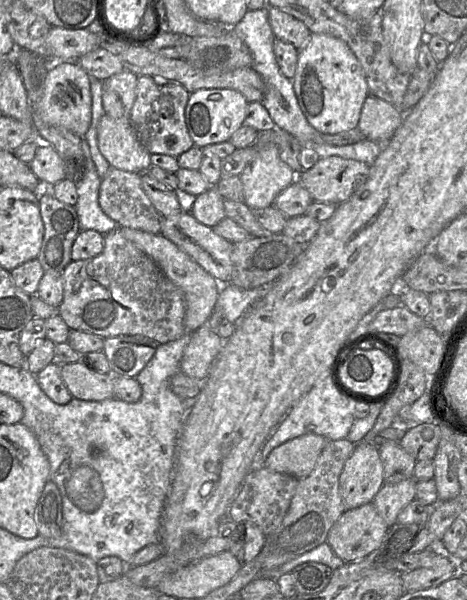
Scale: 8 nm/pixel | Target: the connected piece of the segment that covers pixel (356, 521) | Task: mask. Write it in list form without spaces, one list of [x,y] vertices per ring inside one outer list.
[[[372,503],[345,510],[329,530],[326,543],[345,563],[357,561],[376,550],[388,525]]]

